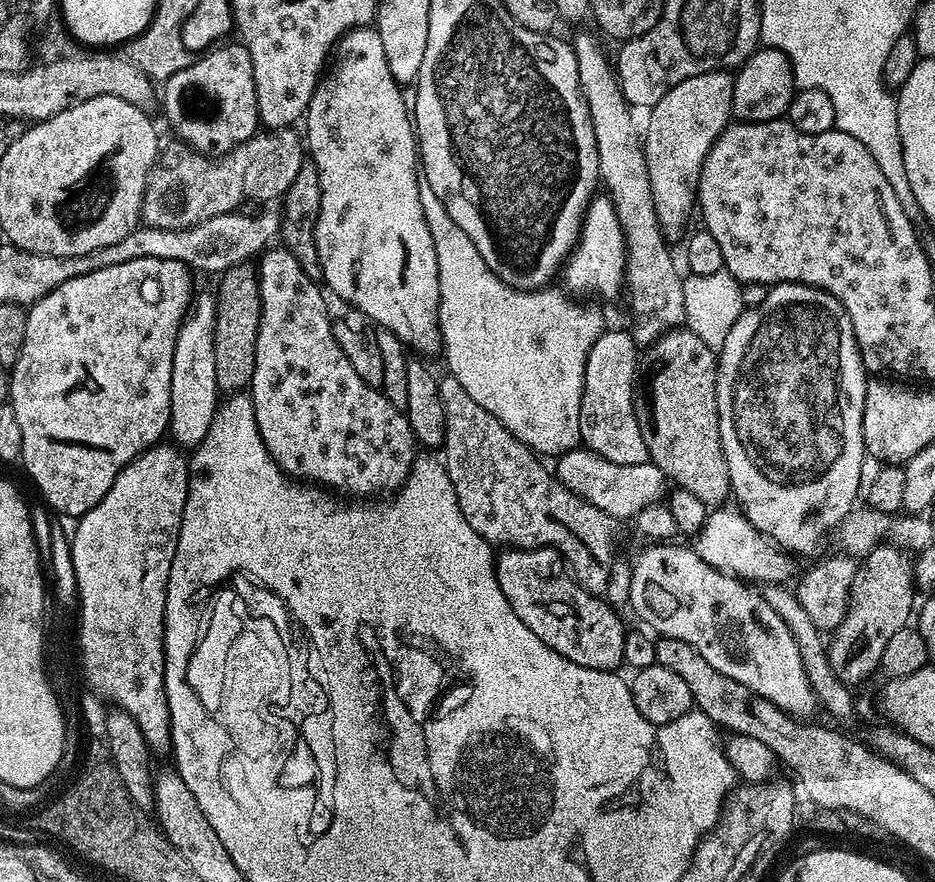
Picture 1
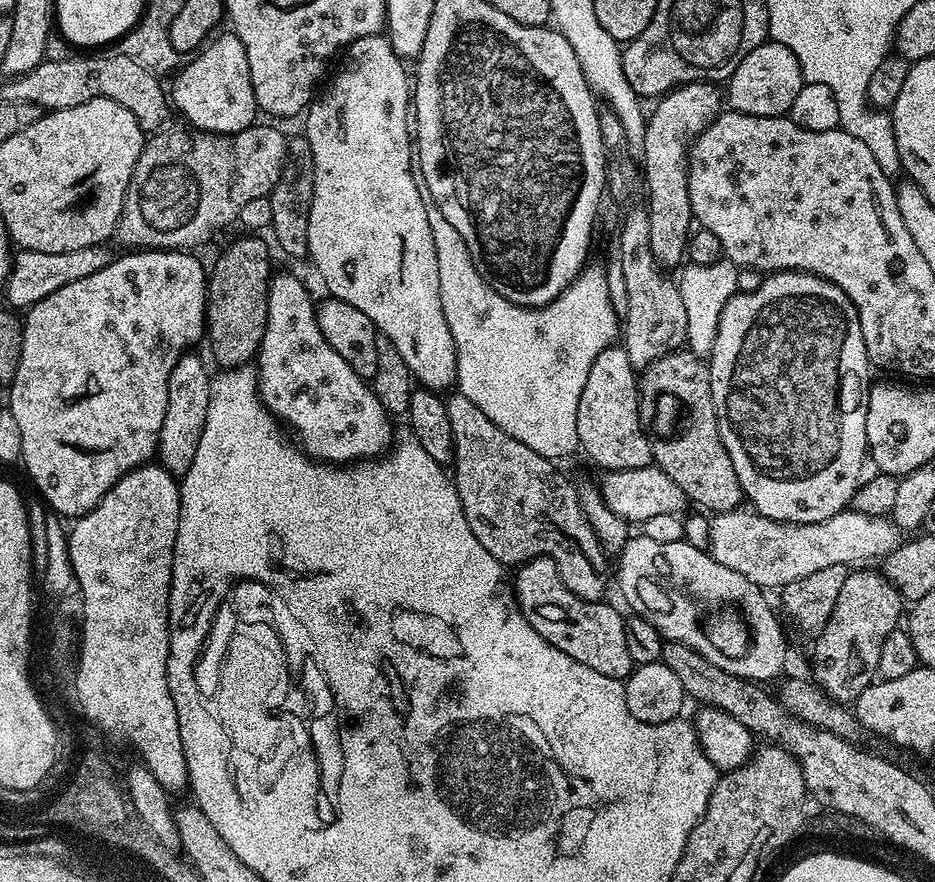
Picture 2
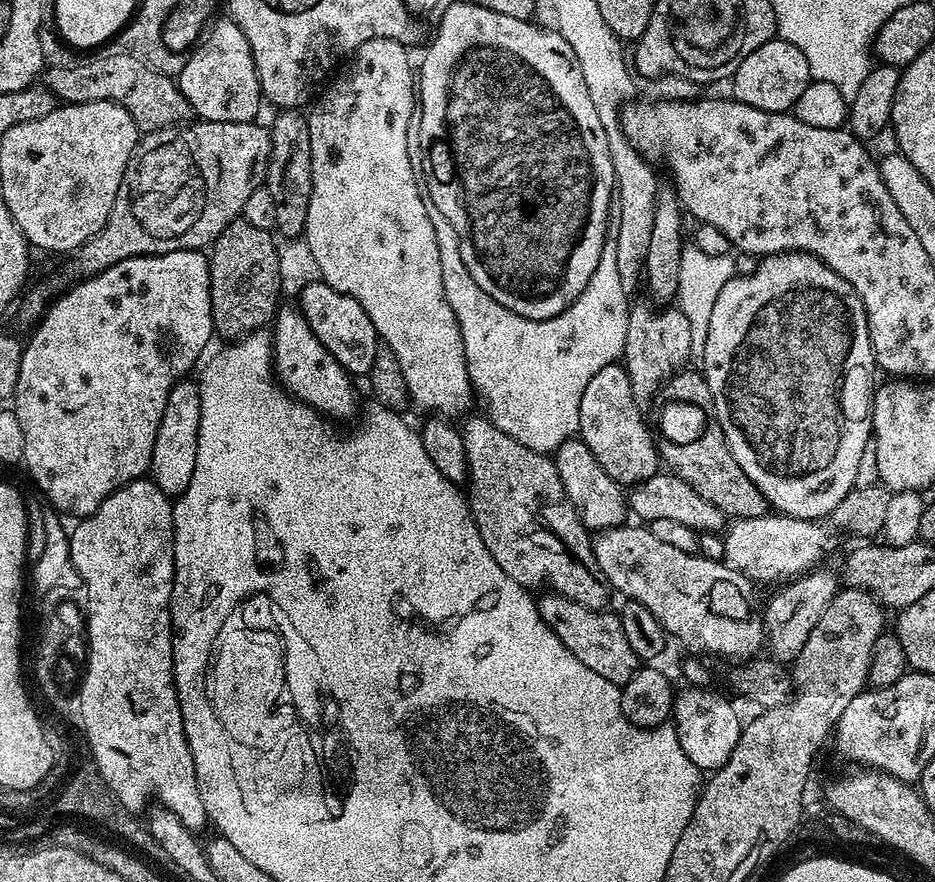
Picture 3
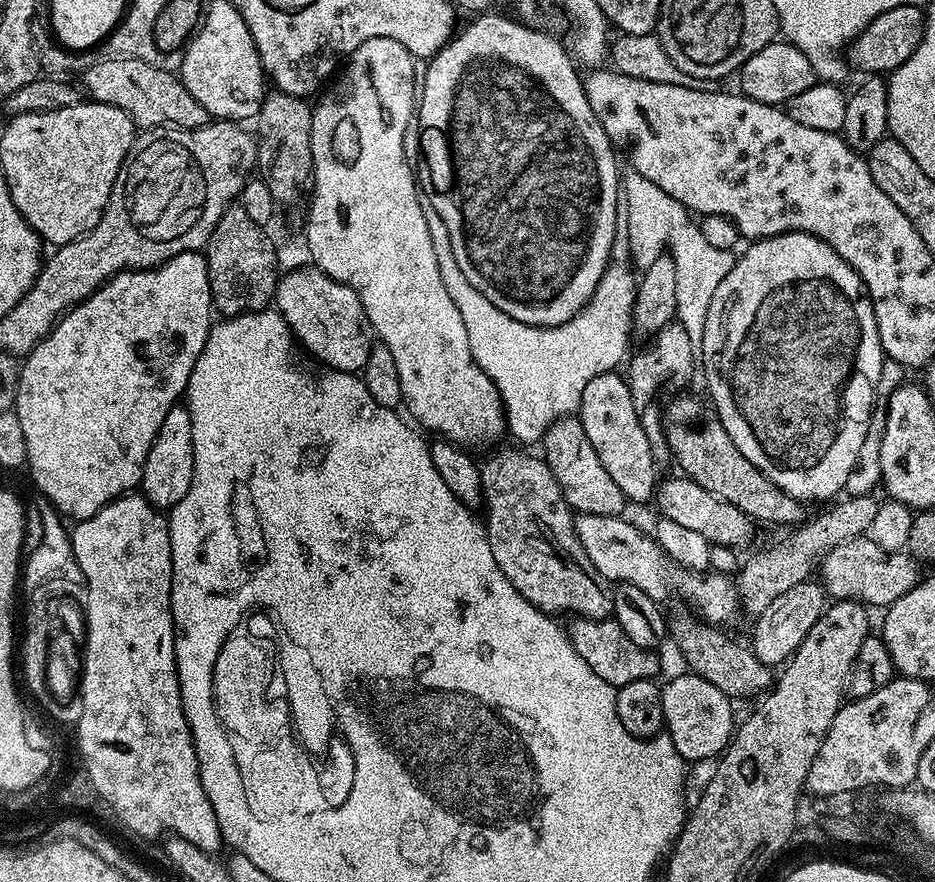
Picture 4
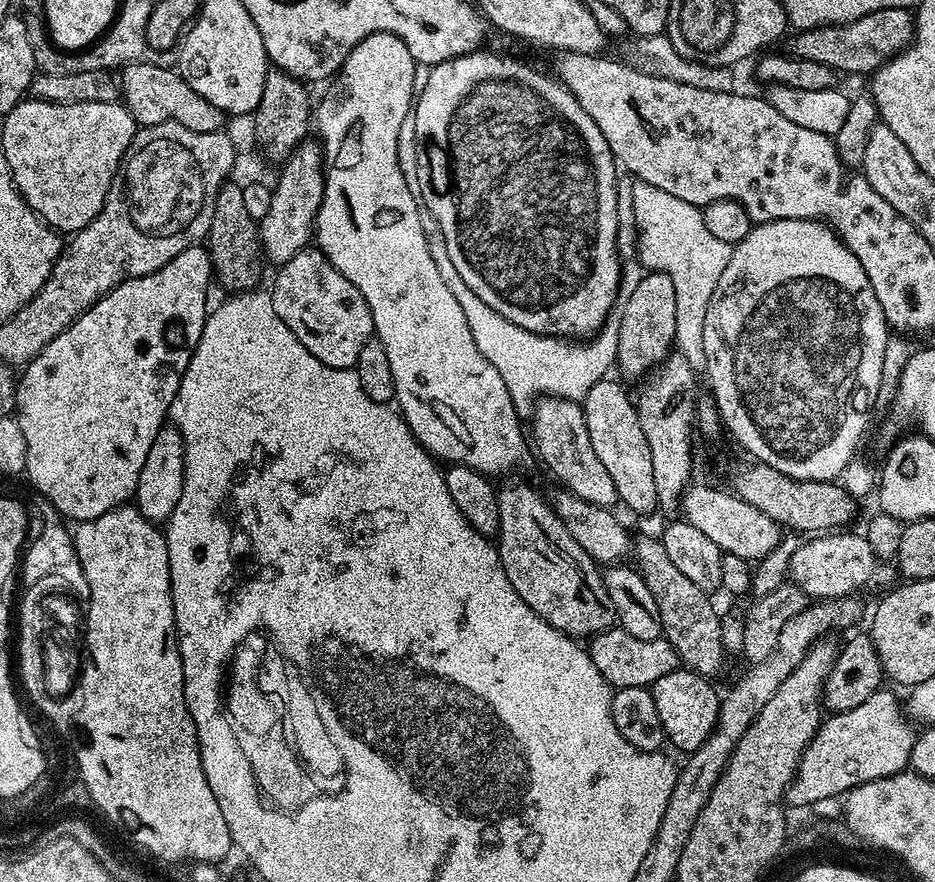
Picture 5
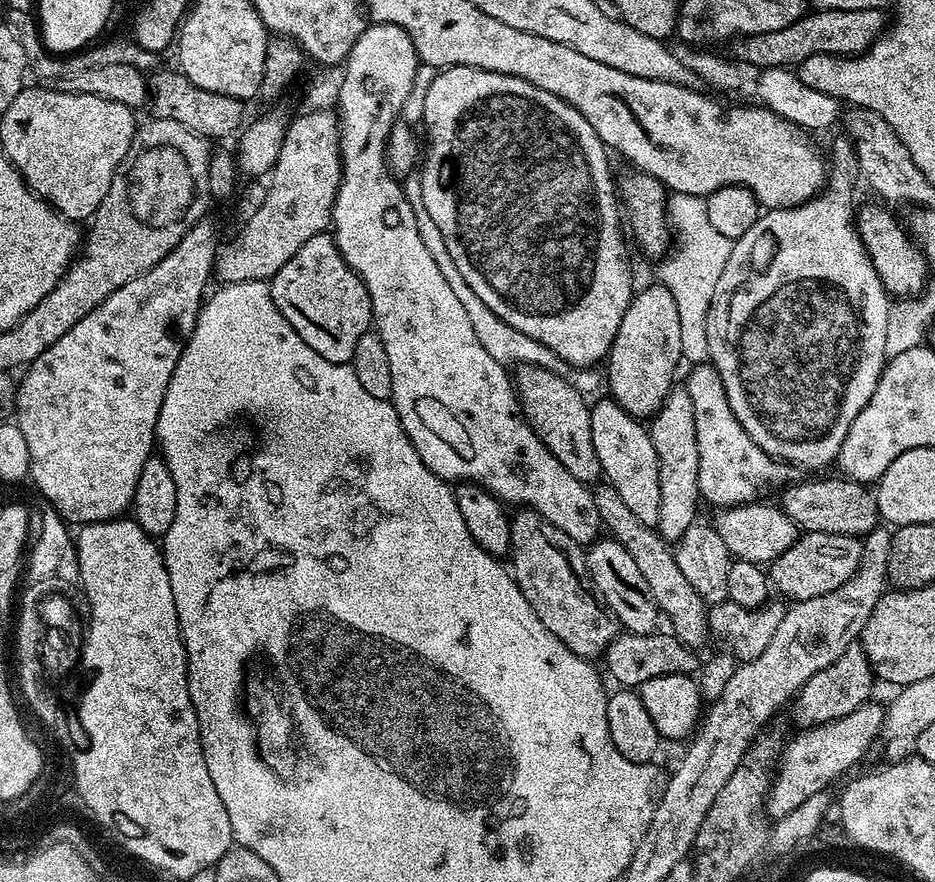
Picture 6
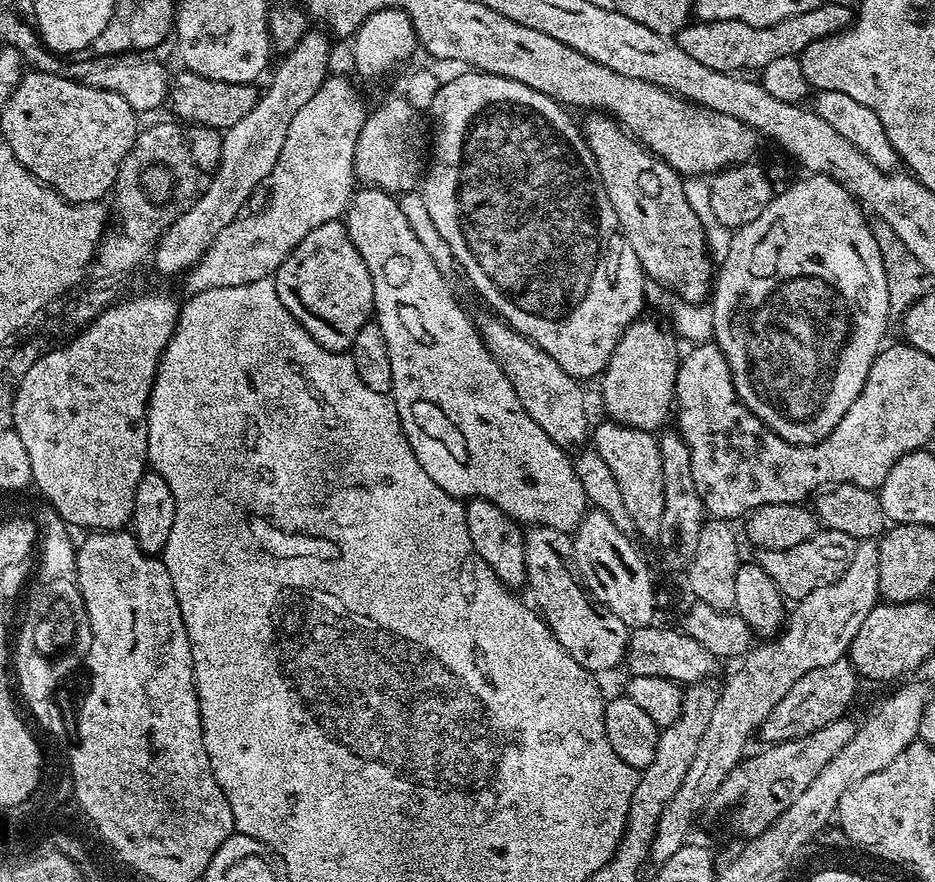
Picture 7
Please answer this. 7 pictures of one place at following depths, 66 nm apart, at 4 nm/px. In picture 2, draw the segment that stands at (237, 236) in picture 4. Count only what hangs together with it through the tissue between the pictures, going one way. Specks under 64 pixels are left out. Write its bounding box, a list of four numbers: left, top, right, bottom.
[206,234,272,369]

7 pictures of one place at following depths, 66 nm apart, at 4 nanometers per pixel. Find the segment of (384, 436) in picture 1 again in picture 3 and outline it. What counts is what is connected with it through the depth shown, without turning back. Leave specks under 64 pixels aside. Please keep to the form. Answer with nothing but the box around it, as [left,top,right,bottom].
[270,307,357,421]

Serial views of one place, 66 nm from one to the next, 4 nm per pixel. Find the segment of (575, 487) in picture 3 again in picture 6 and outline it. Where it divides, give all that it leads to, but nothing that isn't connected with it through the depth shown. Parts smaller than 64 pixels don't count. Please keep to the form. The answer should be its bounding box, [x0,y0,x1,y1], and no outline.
[514,365,602,484]

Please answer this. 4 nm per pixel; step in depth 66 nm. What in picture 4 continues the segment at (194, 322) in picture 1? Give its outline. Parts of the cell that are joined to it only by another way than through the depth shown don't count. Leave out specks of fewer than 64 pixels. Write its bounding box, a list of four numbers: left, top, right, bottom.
[139,402,194,510]

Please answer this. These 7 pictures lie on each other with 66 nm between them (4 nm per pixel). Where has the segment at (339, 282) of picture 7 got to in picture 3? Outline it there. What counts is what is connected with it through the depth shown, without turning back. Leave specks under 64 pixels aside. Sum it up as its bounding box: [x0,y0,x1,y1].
[298,282,378,377]

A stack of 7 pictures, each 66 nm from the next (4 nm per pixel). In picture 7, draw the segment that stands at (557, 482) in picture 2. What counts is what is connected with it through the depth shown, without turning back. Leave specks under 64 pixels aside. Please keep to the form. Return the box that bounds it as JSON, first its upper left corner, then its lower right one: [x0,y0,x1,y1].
[524,527,630,674]

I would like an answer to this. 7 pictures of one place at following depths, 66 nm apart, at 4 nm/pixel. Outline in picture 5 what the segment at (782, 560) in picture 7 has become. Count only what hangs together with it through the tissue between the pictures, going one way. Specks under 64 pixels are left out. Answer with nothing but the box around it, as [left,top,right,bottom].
[788,530,888,600]

